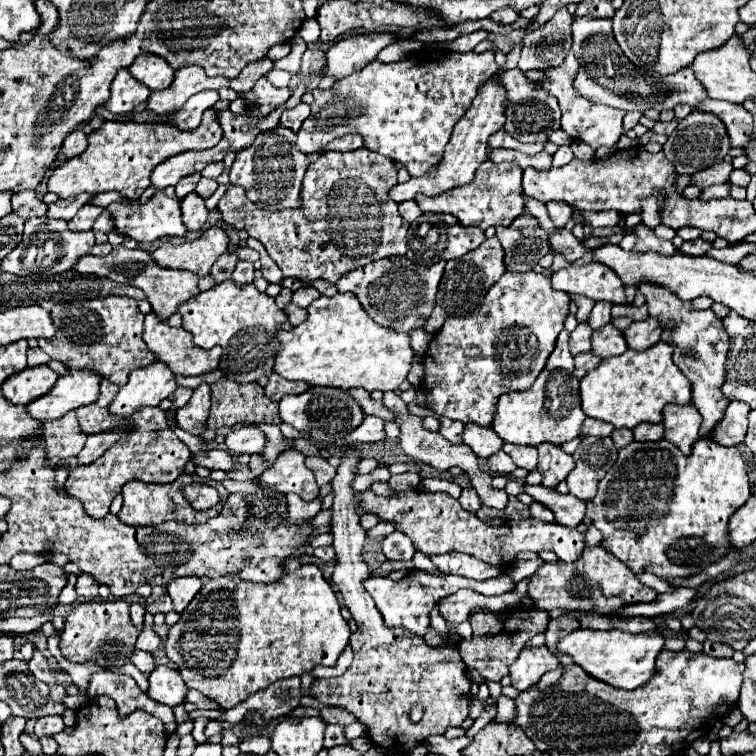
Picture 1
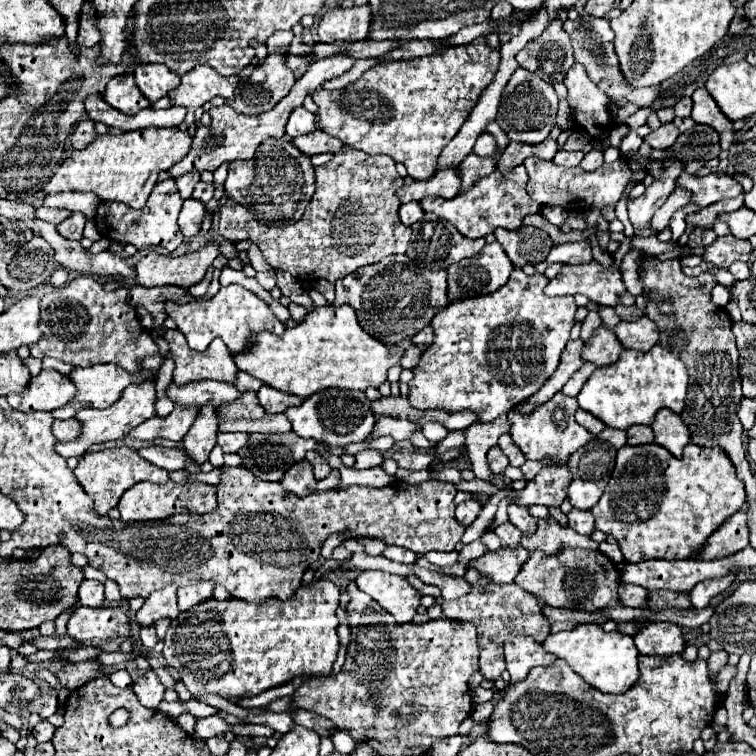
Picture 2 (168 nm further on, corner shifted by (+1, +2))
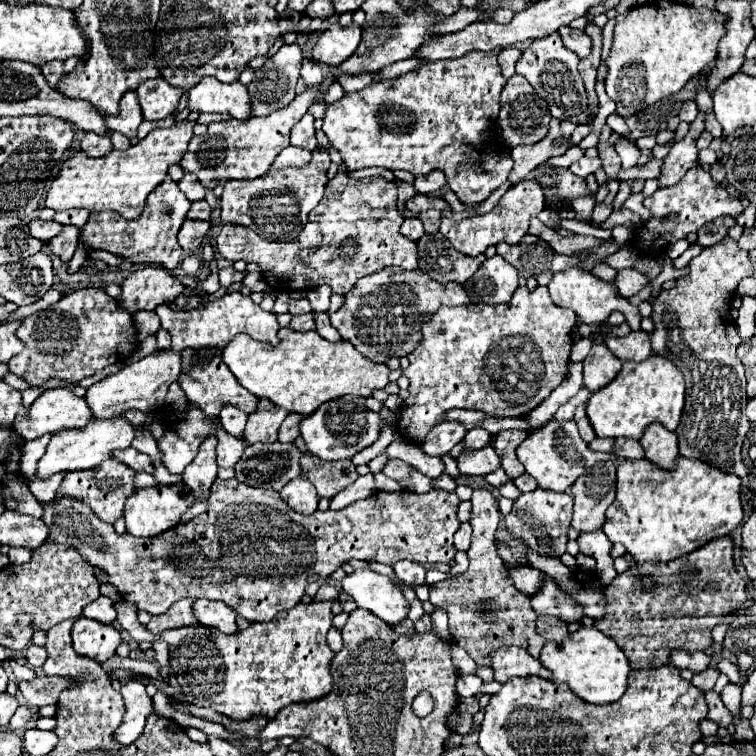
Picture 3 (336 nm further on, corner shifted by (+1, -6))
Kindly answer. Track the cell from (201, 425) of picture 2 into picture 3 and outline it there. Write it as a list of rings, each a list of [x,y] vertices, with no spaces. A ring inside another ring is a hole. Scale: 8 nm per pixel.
[[[210,436],[200,446],[198,456],[180,474],[182,482],[194,492],[196,502],[204,500],[208,496],[210,486],[216,480],[216,470],[218,470],[218,466],[216,466],[216,438]]]

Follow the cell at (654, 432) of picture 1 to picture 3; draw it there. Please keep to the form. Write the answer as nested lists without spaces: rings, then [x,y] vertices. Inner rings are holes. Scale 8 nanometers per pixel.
[[[618,438],[614,442],[612,452],[618,458],[626,458],[626,460],[640,460],[640,458],[644,458],[644,450],[642,450],[640,442],[638,440],[630,440],[630,438]]]

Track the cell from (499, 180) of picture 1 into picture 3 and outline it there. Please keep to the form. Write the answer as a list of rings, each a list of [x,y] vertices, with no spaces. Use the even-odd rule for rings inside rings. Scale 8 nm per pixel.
[[[522,180],[518,184],[514,184],[502,198],[500,202],[494,206],[492,212],[482,214],[482,216],[474,216],[474,218],[466,218],[466,220],[452,220],[452,218],[442,218],[440,222],[440,234],[452,242],[452,246],[466,254],[466,256],[478,256],[484,254],[488,246],[496,246],[498,242],[506,242],[506,244],[518,244],[520,238],[528,232],[528,222],[532,216],[536,216],[538,212],[544,210],[544,192],[542,186],[536,180]]]

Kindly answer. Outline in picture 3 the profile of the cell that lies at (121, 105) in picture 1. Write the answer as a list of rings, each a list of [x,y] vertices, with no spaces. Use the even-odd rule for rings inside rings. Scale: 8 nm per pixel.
[[[126,92],[120,100],[120,114],[118,116],[106,116],[106,128],[110,132],[120,132],[126,138],[136,138],[136,128],[142,122],[142,112],[138,108],[136,92]]]

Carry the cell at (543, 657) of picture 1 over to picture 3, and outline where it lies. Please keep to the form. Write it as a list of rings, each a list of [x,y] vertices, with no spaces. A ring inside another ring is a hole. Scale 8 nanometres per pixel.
[[[502,646],[494,654],[490,654],[490,658],[494,680],[502,684],[514,676],[540,676],[544,680],[550,680],[550,672],[518,646]]]

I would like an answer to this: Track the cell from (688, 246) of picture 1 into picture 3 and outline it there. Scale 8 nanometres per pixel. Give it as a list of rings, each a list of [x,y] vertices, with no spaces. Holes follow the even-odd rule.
[[[720,216],[718,220],[710,220],[709,223],[704,224],[698,230],[697,243],[702,246],[712,246],[712,244],[718,244],[720,240],[728,234],[728,230],[736,224],[736,218],[734,216]]]

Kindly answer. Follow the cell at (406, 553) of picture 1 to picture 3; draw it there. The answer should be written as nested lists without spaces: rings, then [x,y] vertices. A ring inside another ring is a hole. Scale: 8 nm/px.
[[[402,560],[392,566],[396,576],[406,584],[406,586],[422,586],[426,584],[426,568],[422,564],[414,564],[410,560]]]

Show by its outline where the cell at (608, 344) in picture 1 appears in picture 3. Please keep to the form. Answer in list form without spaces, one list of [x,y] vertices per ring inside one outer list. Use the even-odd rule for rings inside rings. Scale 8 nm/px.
[[[596,342],[584,360],[584,386],[590,392],[596,392],[610,384],[620,368],[622,362],[602,342]]]

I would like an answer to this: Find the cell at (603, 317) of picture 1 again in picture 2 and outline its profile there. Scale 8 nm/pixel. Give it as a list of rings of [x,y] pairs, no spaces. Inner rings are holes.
[[[590,310],[590,312],[588,312],[588,316],[586,316],[586,318],[584,318],[584,322],[582,322],[582,332],[580,332],[580,338],[586,342],[586,340],[592,336],[592,332],[594,332],[600,324],[602,324],[602,320],[600,320],[598,312]]]

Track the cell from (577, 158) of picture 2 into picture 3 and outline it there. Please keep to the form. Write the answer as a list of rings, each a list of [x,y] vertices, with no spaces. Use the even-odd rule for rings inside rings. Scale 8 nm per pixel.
[[[582,156],[578,162],[574,162],[570,166],[570,172],[576,174],[576,176],[586,178],[588,174],[594,174],[600,166],[602,166],[602,160],[600,158],[586,158],[586,156]]]

